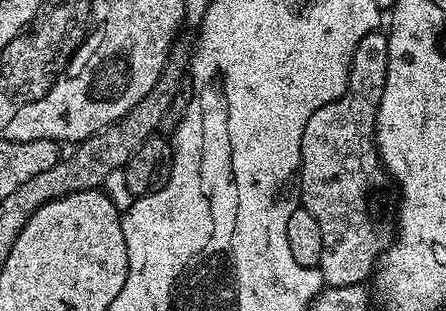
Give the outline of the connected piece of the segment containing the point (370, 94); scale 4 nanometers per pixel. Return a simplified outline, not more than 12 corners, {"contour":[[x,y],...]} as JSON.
{"contour":[[388,37],[308,120],[296,178],[326,286],[363,285],[396,237],[378,159]]}

